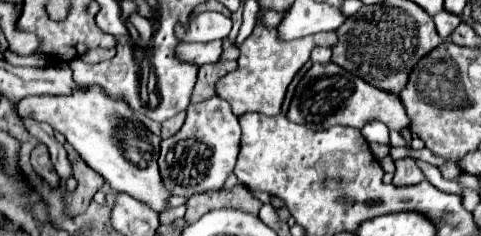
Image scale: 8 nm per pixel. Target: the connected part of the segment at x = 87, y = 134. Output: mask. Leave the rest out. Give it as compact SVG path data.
M90 86L86 92L72 92L68 96L30 96L18 102L18 116L32 118L36 122L50 124L56 132L64 134L82 160L98 172L116 192L124 192L144 204L148 204L156 214L168 210L170 188L164 186L158 172L158 152L160 136L152 134L126 106L124 102L112 102L98 90Z

